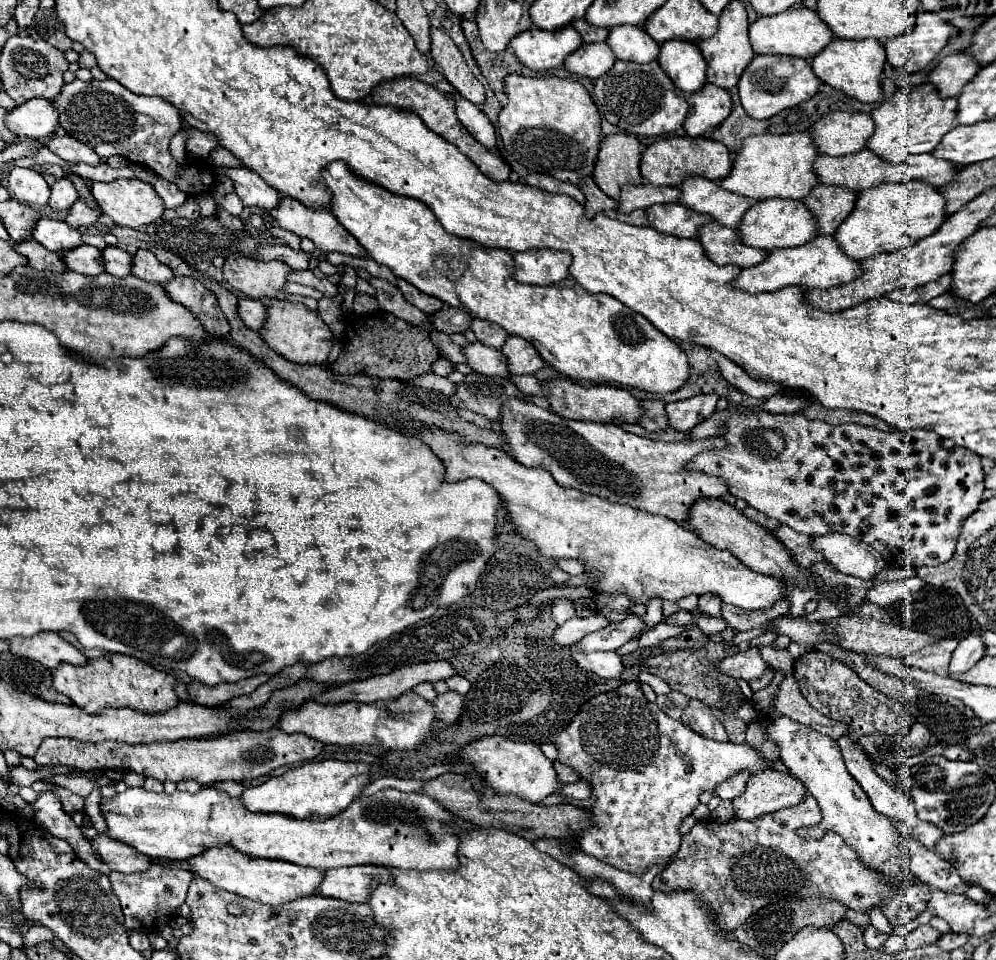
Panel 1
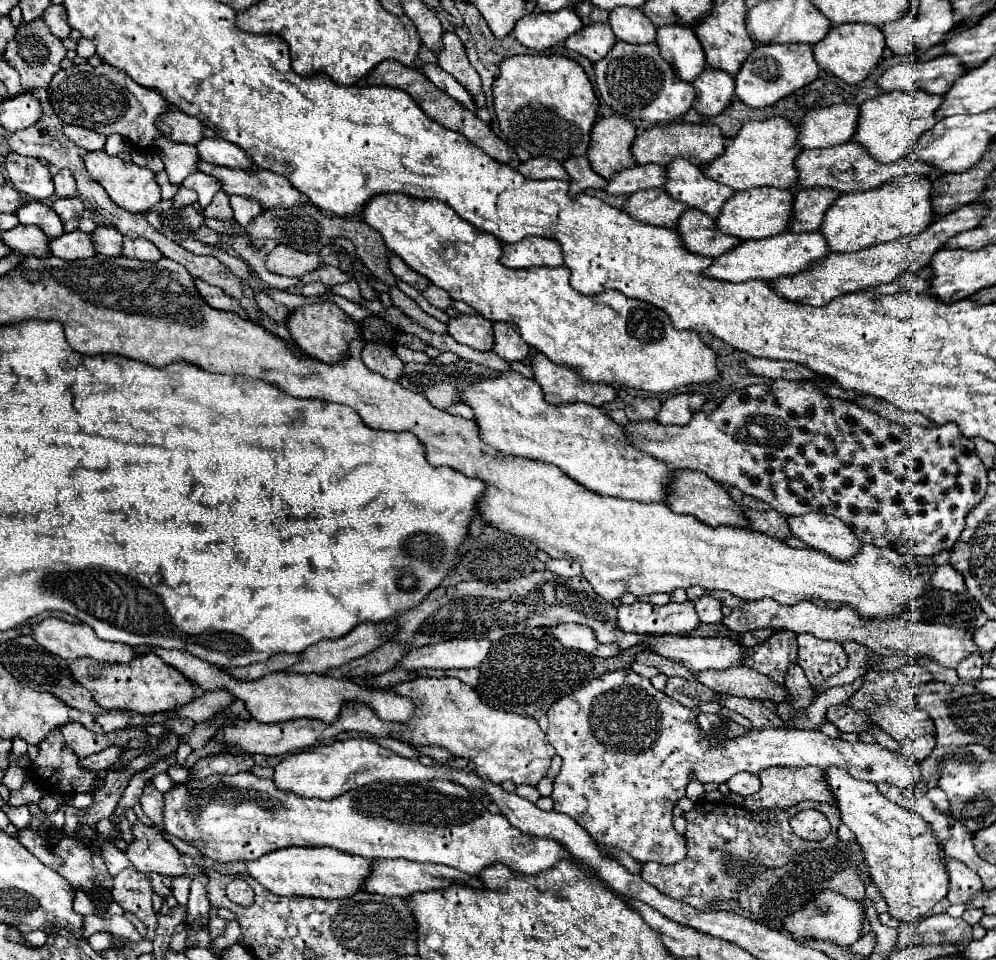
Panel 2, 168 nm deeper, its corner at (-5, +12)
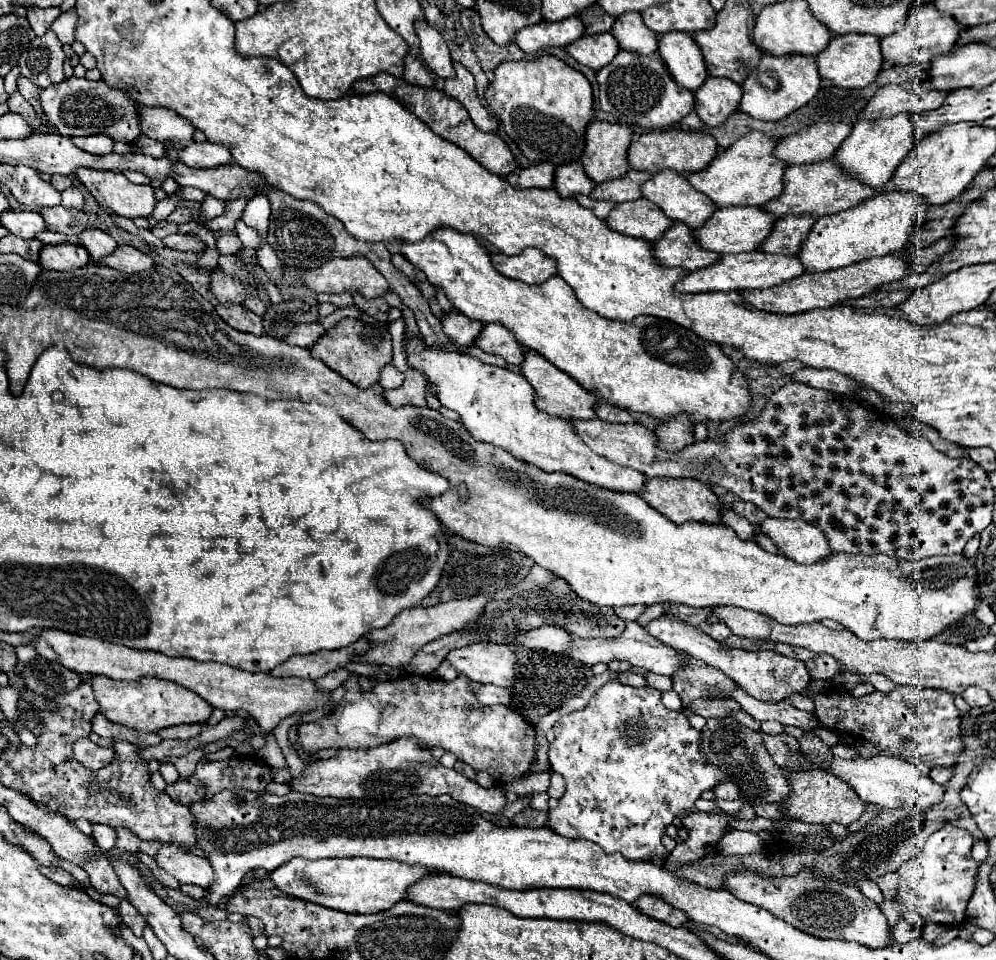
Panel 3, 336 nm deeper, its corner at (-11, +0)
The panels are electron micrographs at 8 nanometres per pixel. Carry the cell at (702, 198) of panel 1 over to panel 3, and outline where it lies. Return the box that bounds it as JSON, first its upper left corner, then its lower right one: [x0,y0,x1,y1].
[641,170,717,230]

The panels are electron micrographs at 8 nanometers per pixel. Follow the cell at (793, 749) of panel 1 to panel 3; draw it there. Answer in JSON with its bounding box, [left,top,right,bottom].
[897,822,977,926]

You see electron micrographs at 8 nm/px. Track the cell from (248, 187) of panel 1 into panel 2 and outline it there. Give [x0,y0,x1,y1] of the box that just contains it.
[195,138,253,170]

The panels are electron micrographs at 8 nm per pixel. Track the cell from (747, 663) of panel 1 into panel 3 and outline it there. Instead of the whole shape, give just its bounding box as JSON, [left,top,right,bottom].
[567,620,685,676]

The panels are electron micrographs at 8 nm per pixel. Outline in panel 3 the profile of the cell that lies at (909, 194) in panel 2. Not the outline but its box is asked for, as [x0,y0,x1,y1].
[797,192,927,272]

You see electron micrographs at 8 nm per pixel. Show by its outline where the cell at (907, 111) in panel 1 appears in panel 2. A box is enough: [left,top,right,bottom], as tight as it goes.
[853,92,941,164]

